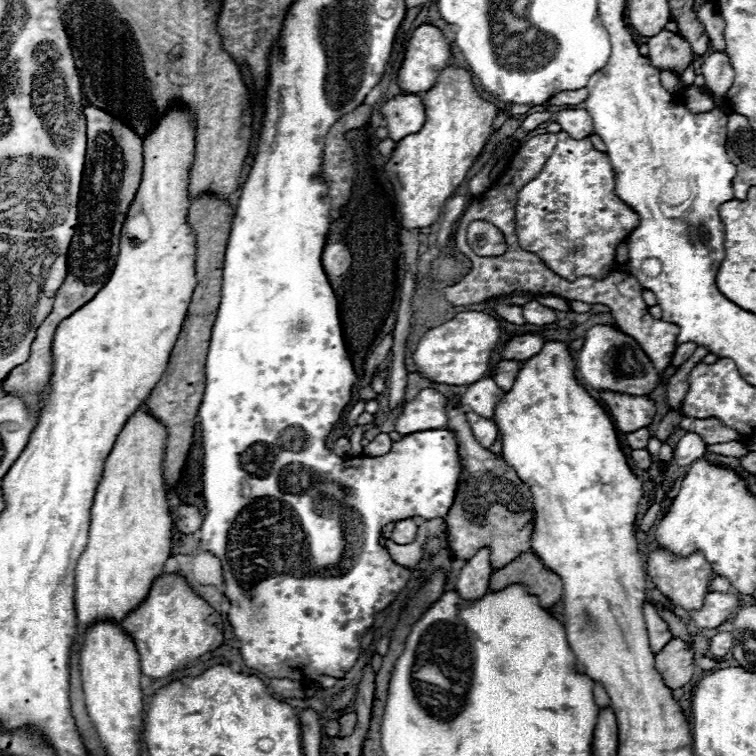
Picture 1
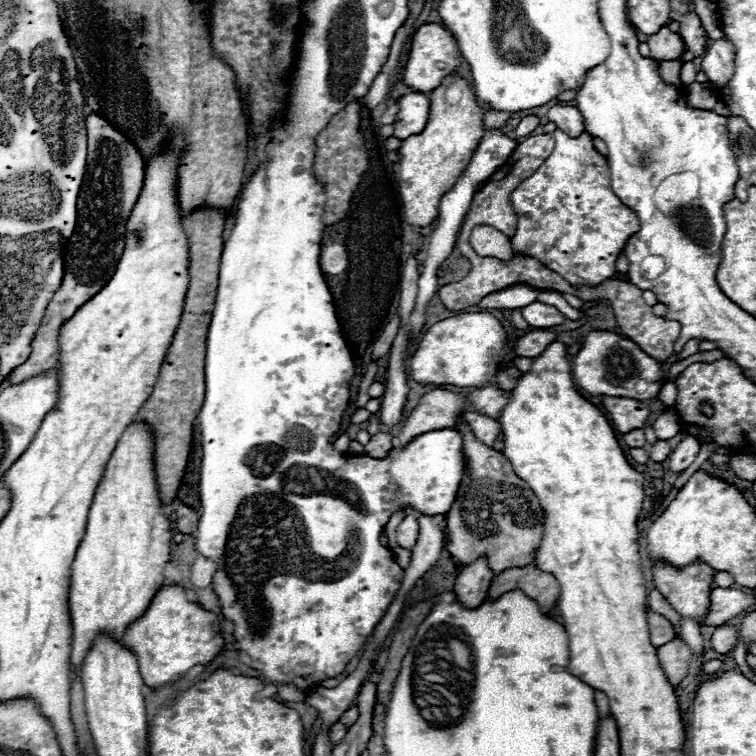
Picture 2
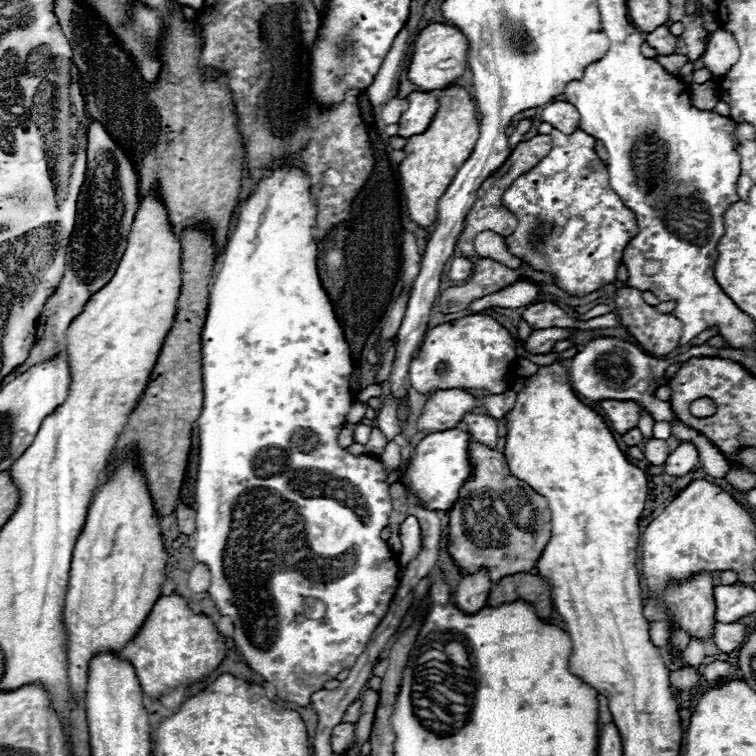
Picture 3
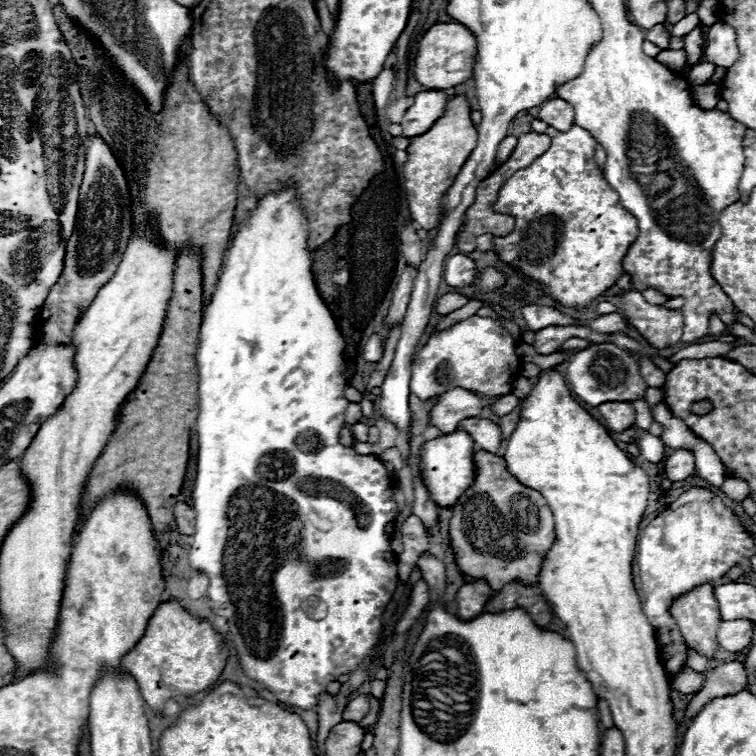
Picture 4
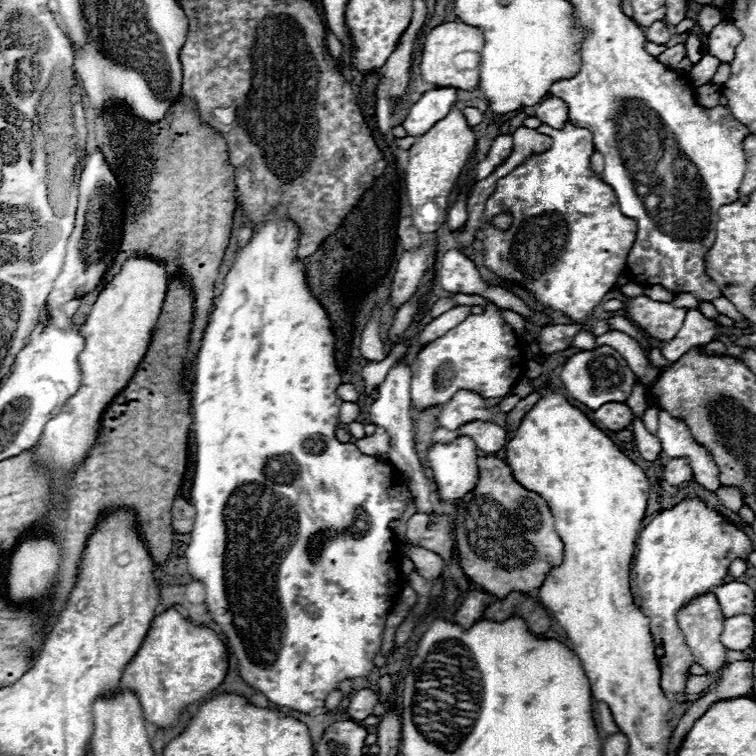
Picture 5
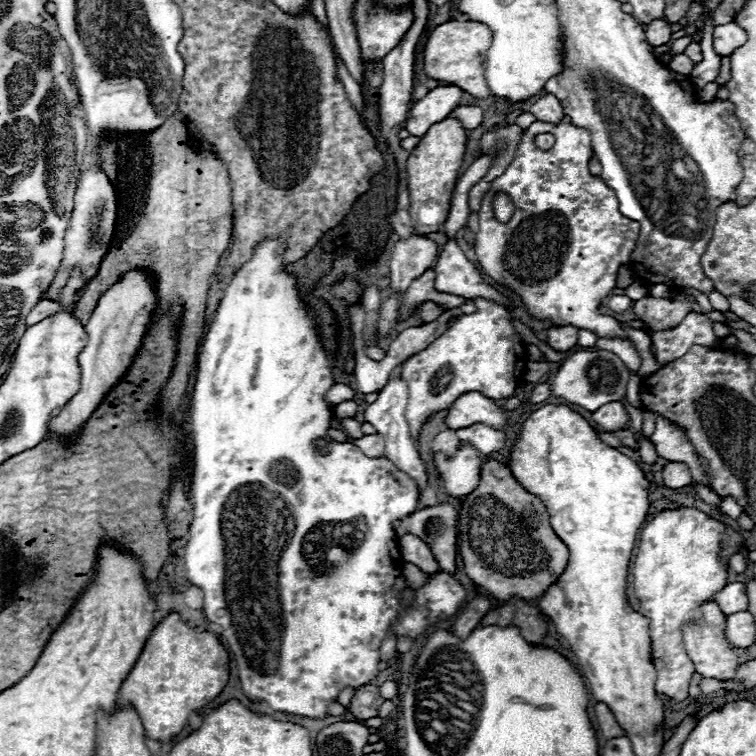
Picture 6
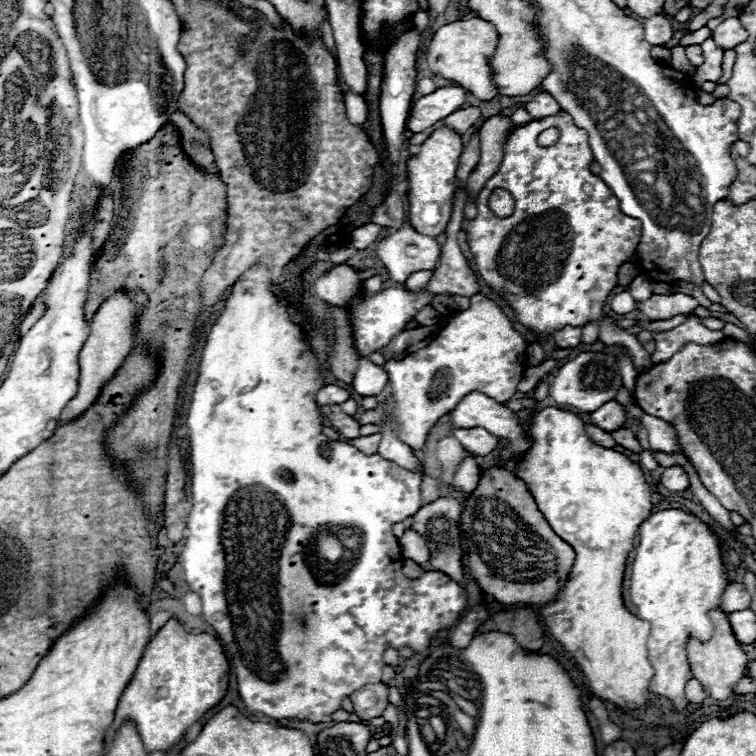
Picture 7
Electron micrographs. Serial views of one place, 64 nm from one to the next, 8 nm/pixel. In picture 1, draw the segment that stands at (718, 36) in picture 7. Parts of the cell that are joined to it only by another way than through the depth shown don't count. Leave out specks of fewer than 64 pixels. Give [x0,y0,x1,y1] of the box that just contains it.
[702,52,734,106]

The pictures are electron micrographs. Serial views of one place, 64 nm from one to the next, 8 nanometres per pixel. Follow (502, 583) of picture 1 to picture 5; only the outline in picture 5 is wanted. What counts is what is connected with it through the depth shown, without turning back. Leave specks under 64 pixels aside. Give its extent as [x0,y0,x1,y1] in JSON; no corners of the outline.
[482,592,550,636]

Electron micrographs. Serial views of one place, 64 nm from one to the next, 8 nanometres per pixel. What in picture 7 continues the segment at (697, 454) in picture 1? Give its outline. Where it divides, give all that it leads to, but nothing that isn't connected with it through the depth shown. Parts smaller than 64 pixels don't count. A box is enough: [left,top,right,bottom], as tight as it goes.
[662,466,688,492]

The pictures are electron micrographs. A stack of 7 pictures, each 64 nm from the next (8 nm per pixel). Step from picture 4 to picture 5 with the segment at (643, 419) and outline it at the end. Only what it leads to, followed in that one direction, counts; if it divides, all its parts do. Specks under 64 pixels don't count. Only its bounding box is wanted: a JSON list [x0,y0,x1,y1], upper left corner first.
[626,382,648,416]

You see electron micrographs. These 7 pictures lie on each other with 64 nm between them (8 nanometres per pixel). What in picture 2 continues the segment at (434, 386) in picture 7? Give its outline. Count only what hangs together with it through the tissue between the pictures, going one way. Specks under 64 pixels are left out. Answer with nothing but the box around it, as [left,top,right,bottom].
[410,312,510,388]

